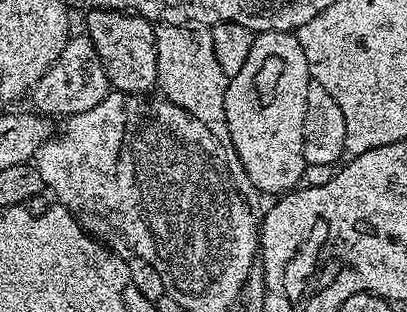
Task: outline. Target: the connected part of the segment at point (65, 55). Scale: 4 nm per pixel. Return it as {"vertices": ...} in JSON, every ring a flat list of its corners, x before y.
{"vertices":[[86,35,68,36,65,47,56,61,41,75,41,79,31,89,29,100,40,114,52,119,66,119,97,107,109,92,105,67,93,47,91,38]]}

